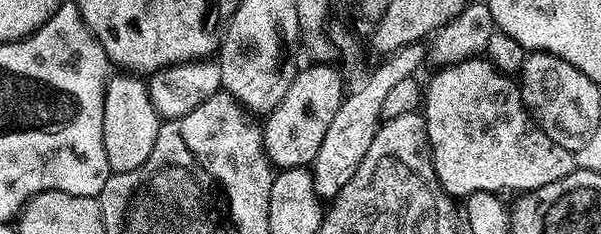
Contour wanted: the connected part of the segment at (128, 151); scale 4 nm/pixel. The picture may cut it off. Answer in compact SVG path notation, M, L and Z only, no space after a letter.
M117 72L105 86L103 100L103 148L107 148L107 164L112 173L131 172L151 156L155 136L159 136L162 117L151 102L144 77L133 72Z

